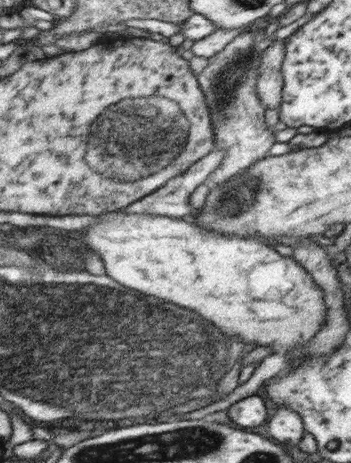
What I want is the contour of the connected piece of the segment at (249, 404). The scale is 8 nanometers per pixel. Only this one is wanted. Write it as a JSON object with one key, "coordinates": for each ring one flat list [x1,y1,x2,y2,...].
{"coordinates":[[251,394,226,407,226,415,240,428,257,427,270,415,271,407,265,407,263,401,259,395]]}

